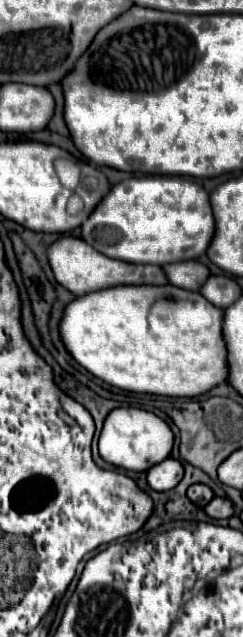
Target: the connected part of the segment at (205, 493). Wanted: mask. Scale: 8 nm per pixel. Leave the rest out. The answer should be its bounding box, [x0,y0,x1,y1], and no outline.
[187,484,213,508]

